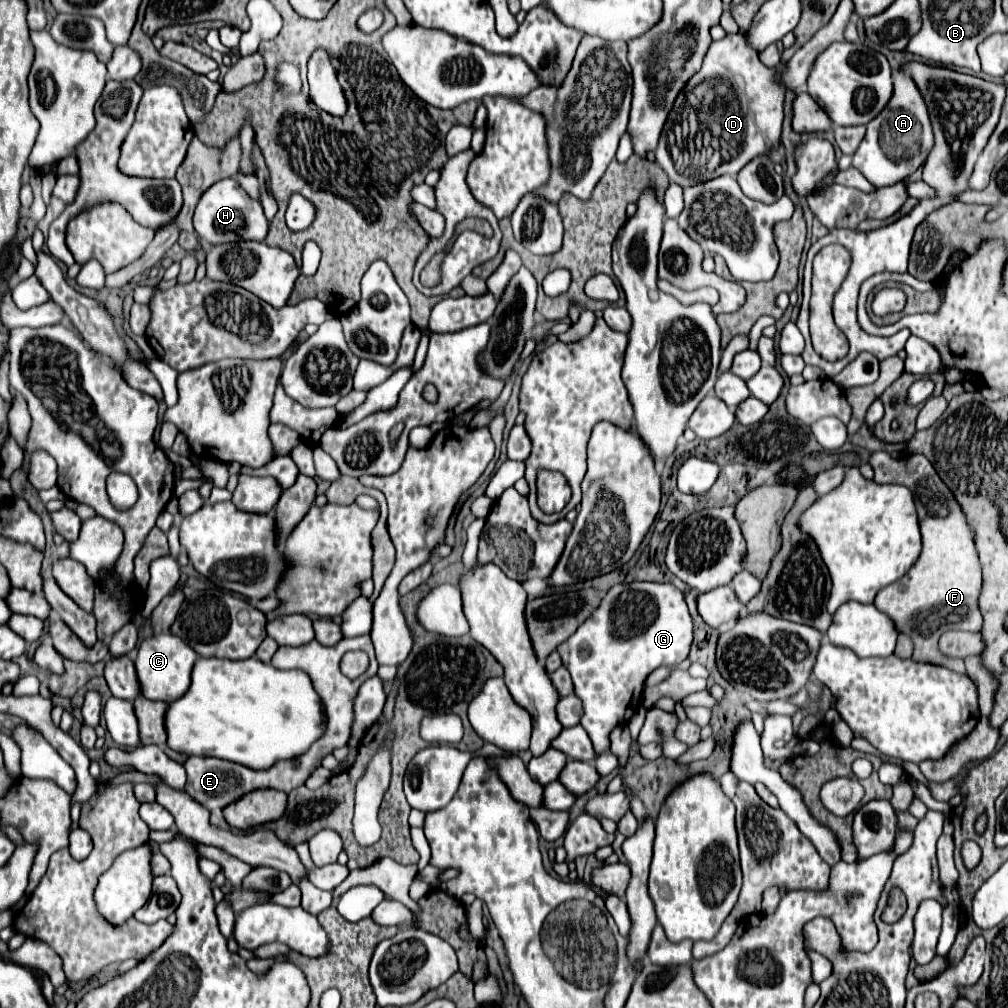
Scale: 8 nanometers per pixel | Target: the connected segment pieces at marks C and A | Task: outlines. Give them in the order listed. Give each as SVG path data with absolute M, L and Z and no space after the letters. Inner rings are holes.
M154 632L150 638L144 638L136 652L136 676L140 682L140 694L148 700L160 700L160 702L174 702L176 698L186 694L186 688L190 686L190 672L196 662L196 652L182 644L176 636L170 632Z
M894 70L892 80L894 80L892 98L888 100L886 108L874 120L868 122L866 136L852 156L852 166L858 172L862 172L862 176L876 188L892 186L896 182L906 180L912 172L918 170L918 166L922 166L926 162L926 158L934 146L930 114L928 114L924 96L920 94L916 82L912 80L910 74L906 74L902 70ZM884 146L904 146L904 158L900 162L888 158L884 154Z

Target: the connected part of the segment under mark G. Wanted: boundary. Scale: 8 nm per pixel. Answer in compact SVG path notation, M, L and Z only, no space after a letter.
M630 582L614 584L594 616L558 646L562 666L570 672L574 694L584 704L580 724L588 732L596 756L610 750L610 732L630 720L640 706L646 676L668 664L688 658L692 644L692 618L684 594L672 584Z

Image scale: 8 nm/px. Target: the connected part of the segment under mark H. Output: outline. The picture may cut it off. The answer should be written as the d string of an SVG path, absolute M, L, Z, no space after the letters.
M226 178L208 188L194 212L194 228L198 236L210 244L240 242L240 240L264 240L268 234L268 220L260 202L252 200L236 178Z

